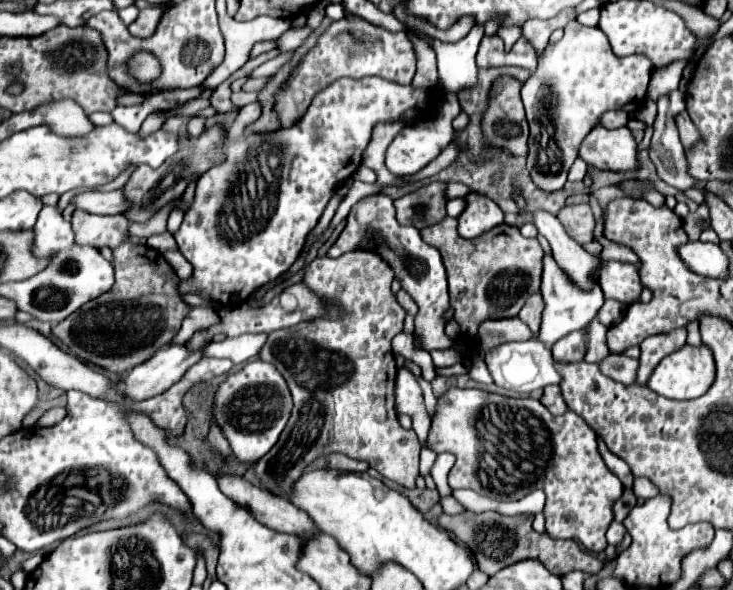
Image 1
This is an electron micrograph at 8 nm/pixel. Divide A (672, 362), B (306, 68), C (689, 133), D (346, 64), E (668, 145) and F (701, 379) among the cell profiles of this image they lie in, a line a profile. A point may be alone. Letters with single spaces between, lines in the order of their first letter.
A F
B D
C
E

